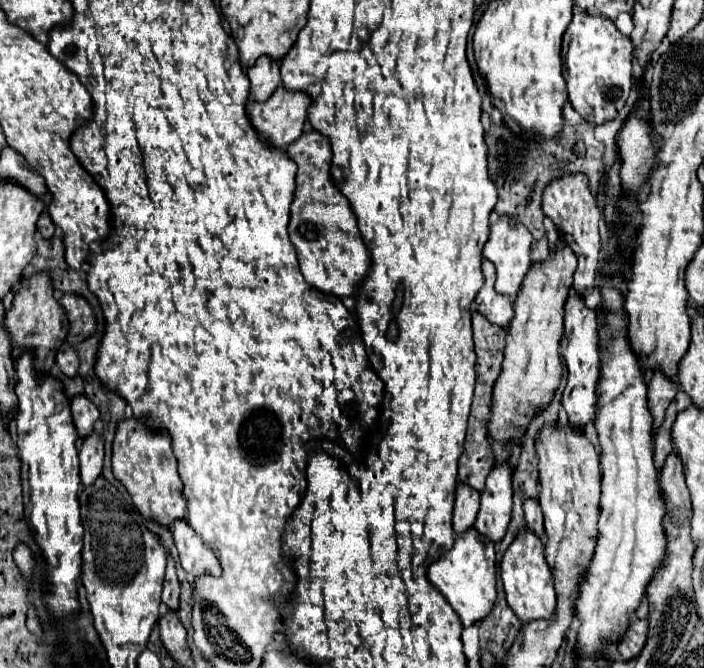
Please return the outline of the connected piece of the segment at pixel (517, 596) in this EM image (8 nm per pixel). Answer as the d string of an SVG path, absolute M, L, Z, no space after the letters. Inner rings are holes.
M527 499L523 505L523 511L525 511L527 529L521 529L515 535L509 549L505 551L503 561L501 561L501 579L503 579L509 607L523 623L527 623L533 619L549 619L555 611L557 597L555 597L555 587L553 587L553 573L551 573L551 569L545 561L545 555L543 555L543 541L539 539L545 535L541 507L537 501ZM535 533L539 533L539 537Z

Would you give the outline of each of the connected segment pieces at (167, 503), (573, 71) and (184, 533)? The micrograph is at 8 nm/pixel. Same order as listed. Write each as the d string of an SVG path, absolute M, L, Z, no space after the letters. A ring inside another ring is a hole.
M135 417L121 421L113 441L113 475L129 491L137 511L145 519L153 519L163 527L171 527L173 521L185 519L187 501L183 497L183 481L171 451L171 437L165 431L157 431L155 435Z
M575 5L573 21L563 35L563 63L573 109L595 125L615 119L633 89L633 45L629 37L621 35L611 19L591 15Z
M177 521L177 525L173 525L173 539L175 539L175 547L179 551L181 567L185 569L187 575L191 575L191 577L201 577L201 575L219 577L221 575L217 557L201 541L201 537L197 537L197 533L193 533L189 529L189 525L185 521Z

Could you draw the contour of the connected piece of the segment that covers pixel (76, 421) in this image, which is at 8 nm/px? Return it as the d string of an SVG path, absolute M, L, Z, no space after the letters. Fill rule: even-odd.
M77 395L71 399L71 417L79 439L85 439L89 433L93 433L93 425L99 419L99 411L85 395Z

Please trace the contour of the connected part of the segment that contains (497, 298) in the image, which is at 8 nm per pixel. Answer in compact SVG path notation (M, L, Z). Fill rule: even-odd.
M483 261L483 275L485 275L485 283L475 299L475 309L491 323L499 325L499 327L507 327L509 321L513 319L513 305L511 305L511 299L497 293L493 289L493 277L495 277L495 269L493 269L493 263L491 261Z

